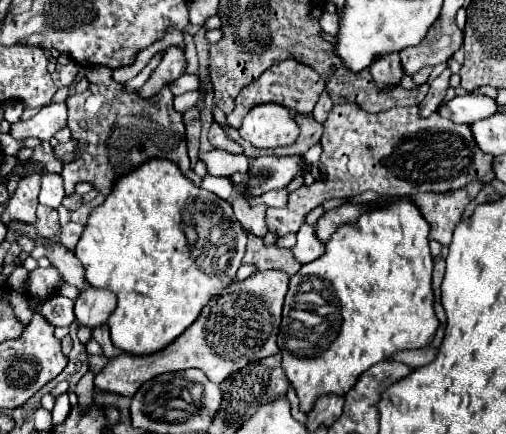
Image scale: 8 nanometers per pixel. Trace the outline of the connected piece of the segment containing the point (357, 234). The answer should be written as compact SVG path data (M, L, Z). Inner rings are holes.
M407 201L385 205L383 211L367 211L355 225L341 225L327 241L327 253L303 265L289 283L283 305L283 323L279 327L277 345L281 351L281 367L293 385L299 407L309 413L321 395L345 395L371 365L393 357L405 349L425 349L435 337L439 321L433 311L433 257L429 253L429 225L419 209ZM307 293L317 293L323 301L315 303ZM303 309L321 317L303 317Z

